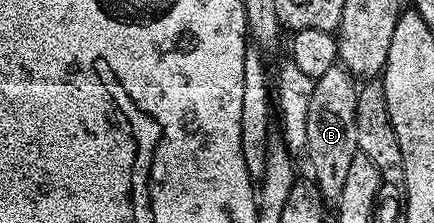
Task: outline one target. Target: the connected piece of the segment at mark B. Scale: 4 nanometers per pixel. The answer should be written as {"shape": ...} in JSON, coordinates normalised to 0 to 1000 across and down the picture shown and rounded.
{"shape":[[[788,291],[758,300],[751,332],[726,363],[714,430],[712,520],[705,529],[705,655],[698,668],[721,762],[721,816],[733,834],[747,901],[779,910],[806,731],[827,691],[823,655],[820,345]]]}

